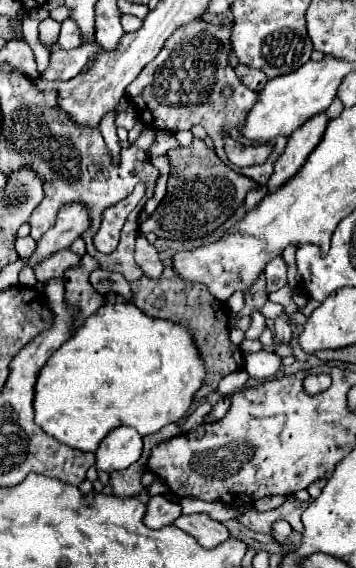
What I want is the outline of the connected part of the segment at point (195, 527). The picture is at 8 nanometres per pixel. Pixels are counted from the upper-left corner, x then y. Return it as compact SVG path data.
M182 514L174 526L184 530L186 534L194 536L196 542L204 548L214 548L220 542L224 542L230 534L222 522L212 520L208 514Z

